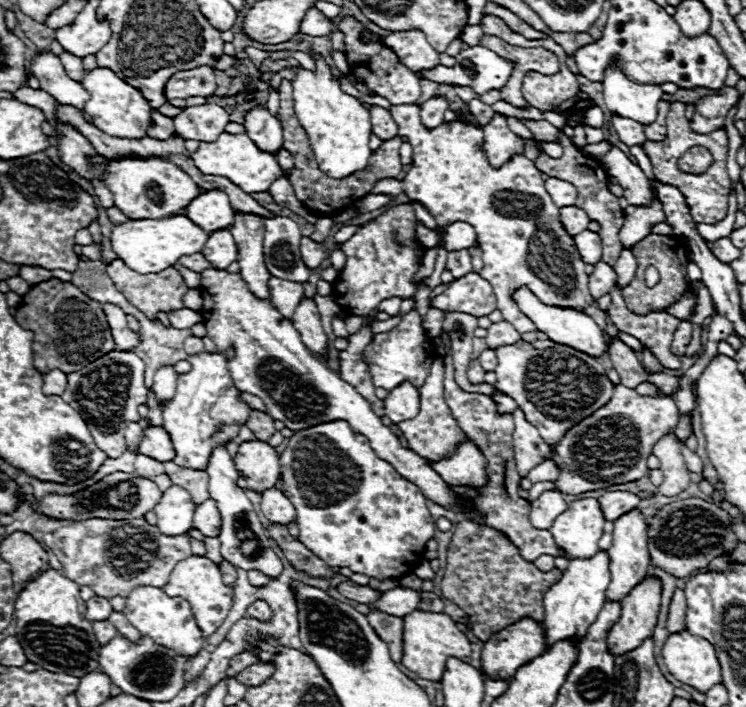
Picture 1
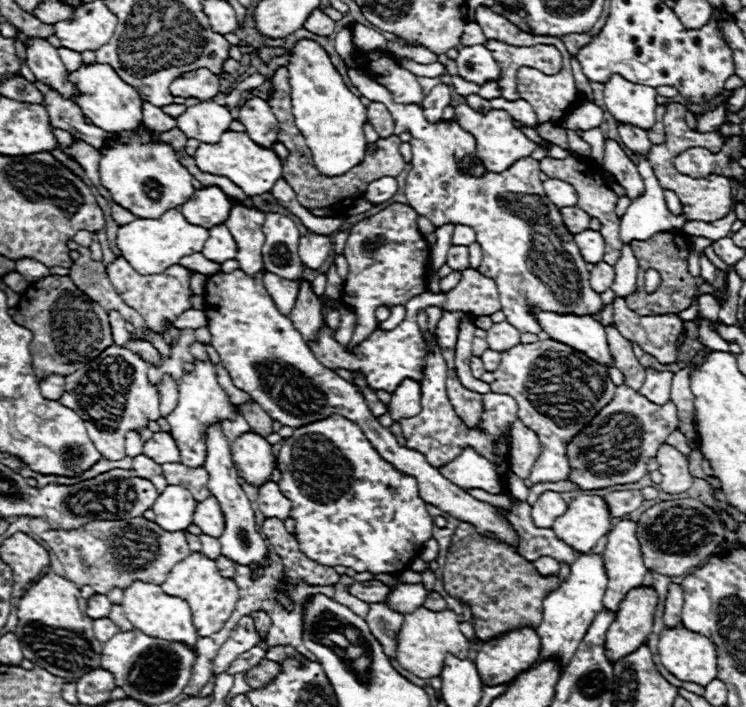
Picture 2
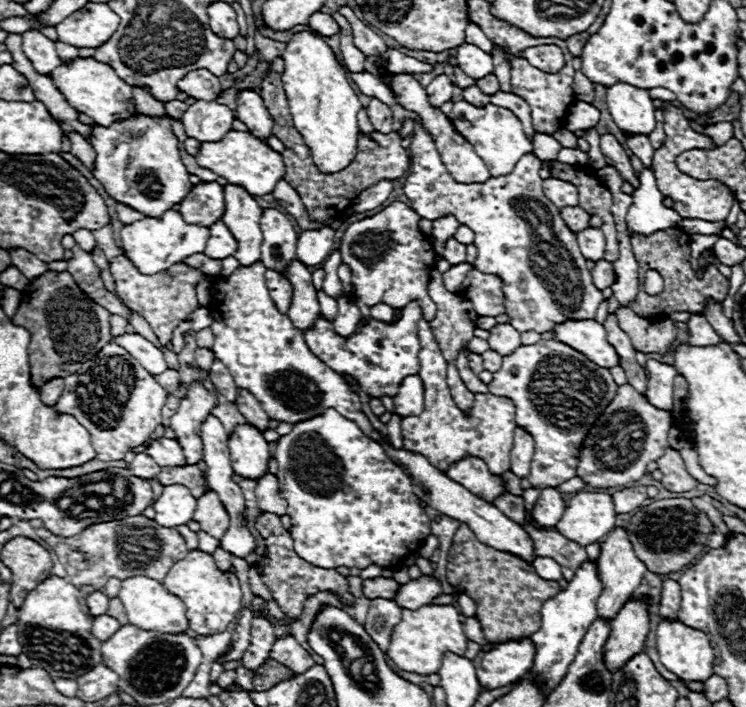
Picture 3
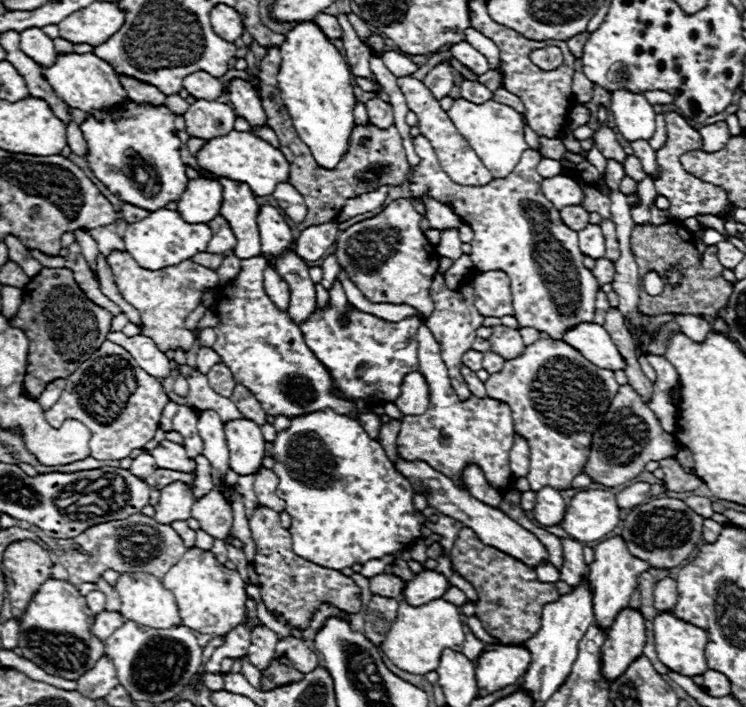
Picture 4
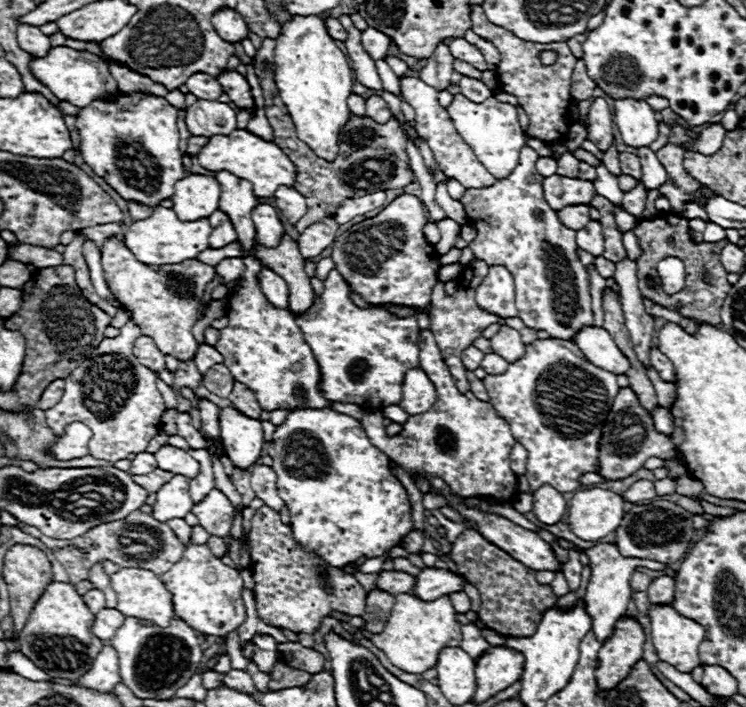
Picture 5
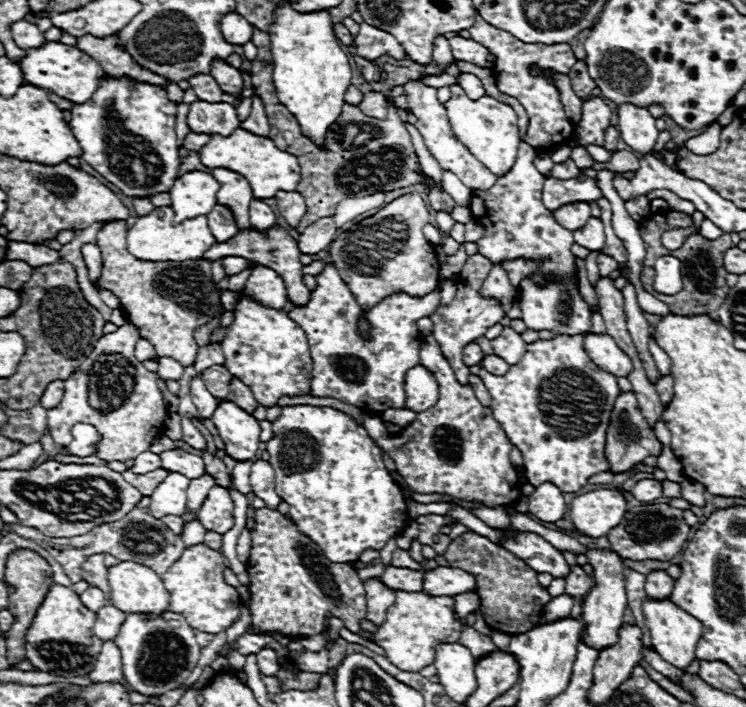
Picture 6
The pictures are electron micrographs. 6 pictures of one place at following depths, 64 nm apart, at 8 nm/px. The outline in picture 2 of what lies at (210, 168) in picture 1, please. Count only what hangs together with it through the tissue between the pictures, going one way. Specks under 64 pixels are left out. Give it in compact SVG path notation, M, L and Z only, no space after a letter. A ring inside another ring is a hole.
M224 132L216 144L200 144L194 154L196 166L202 172L214 176L226 176L236 186L240 186L248 196L260 196L272 190L276 180L282 178L282 160L270 150L256 144L246 132Z

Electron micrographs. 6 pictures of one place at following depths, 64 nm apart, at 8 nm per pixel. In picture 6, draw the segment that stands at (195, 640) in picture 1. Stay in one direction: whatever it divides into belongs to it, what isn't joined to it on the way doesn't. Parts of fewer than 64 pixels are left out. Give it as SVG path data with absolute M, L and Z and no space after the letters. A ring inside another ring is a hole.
M118 562L108 568L108 584L110 584L110 602L122 612L150 612L162 614L168 610L170 592L164 588L160 576L138 562Z

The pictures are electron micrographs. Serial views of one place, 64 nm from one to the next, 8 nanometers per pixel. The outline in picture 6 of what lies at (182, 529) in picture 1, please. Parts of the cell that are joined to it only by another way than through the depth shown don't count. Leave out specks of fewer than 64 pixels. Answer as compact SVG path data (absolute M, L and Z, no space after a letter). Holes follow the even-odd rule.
M168 472L168 476L158 484L154 494L150 496L150 514L156 518L174 514L182 516L186 510L186 490L190 480L180 472Z

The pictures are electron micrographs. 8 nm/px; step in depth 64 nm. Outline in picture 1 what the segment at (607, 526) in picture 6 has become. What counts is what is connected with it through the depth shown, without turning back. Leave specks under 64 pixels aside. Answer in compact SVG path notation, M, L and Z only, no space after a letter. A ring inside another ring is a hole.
M582 498L568 504L568 510L554 520L550 532L568 558L586 558L598 552L604 524L606 518L598 500Z

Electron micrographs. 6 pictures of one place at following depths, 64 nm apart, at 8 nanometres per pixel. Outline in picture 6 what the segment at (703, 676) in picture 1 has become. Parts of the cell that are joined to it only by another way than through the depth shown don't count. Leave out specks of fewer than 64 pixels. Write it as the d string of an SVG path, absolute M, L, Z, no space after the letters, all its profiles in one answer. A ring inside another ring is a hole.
M646 598L642 602L642 614L644 614L646 624L650 628L652 648L662 656L662 660L670 662L672 666L676 666L680 670L686 670L686 666L696 658L694 650L696 650L696 644L702 636L702 624L694 616L690 616L688 612L678 608L674 602L670 602L668 598L664 598L664 600Z

